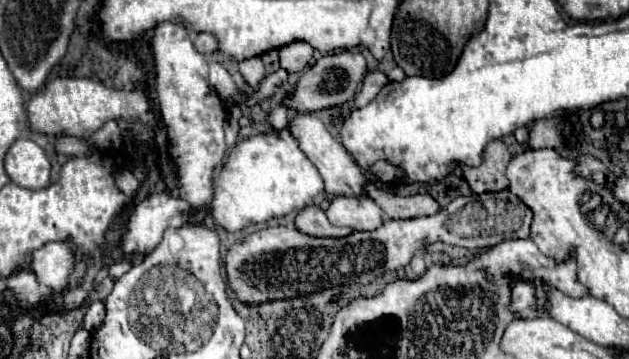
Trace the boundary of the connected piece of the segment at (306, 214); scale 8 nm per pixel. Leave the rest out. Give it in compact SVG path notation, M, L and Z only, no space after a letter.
M308 205L296 215L296 229L314 237L344 237L350 235L350 227L334 227L326 219L326 213L318 205Z

